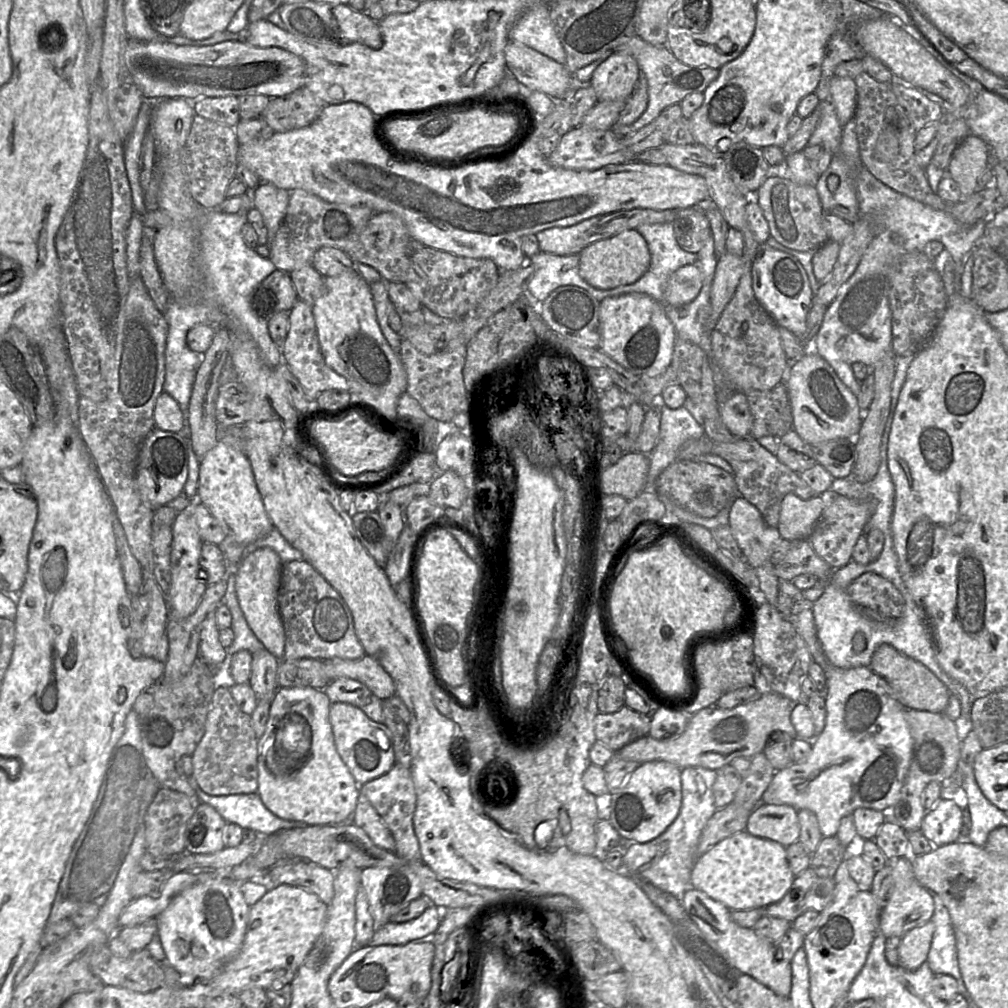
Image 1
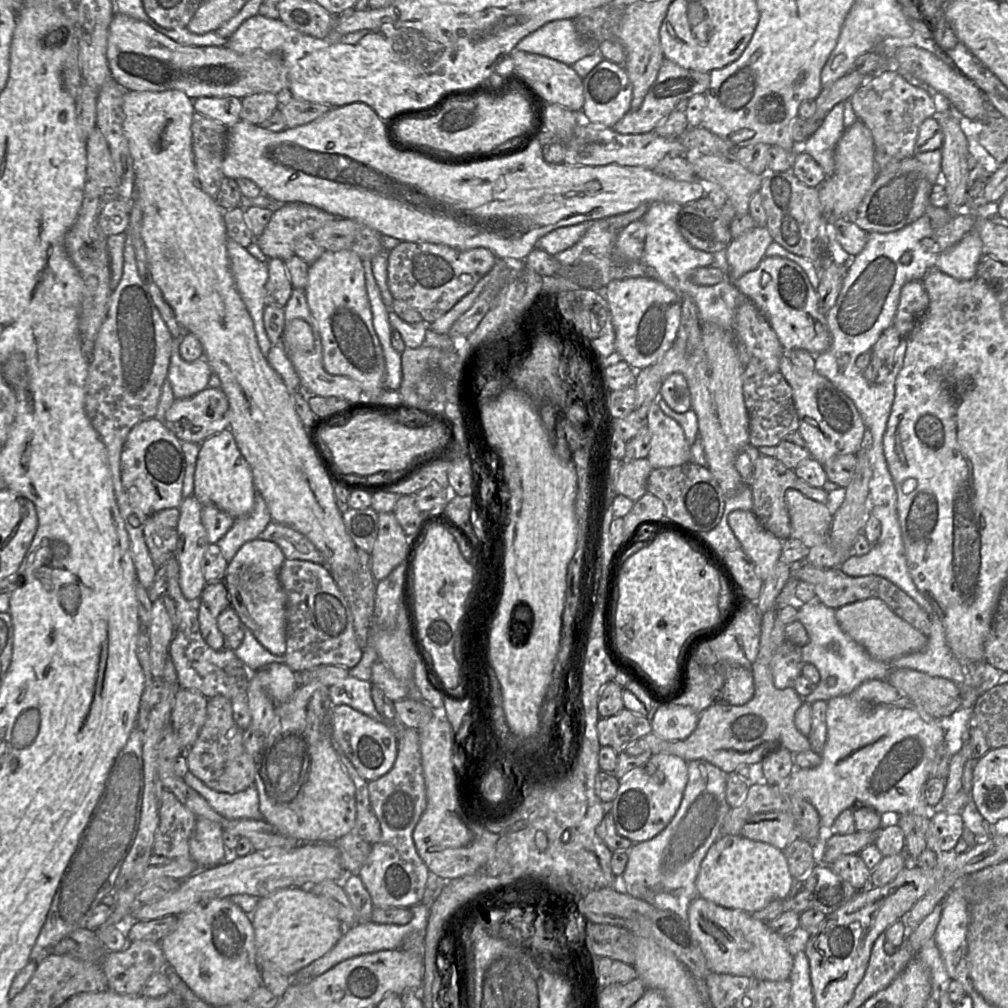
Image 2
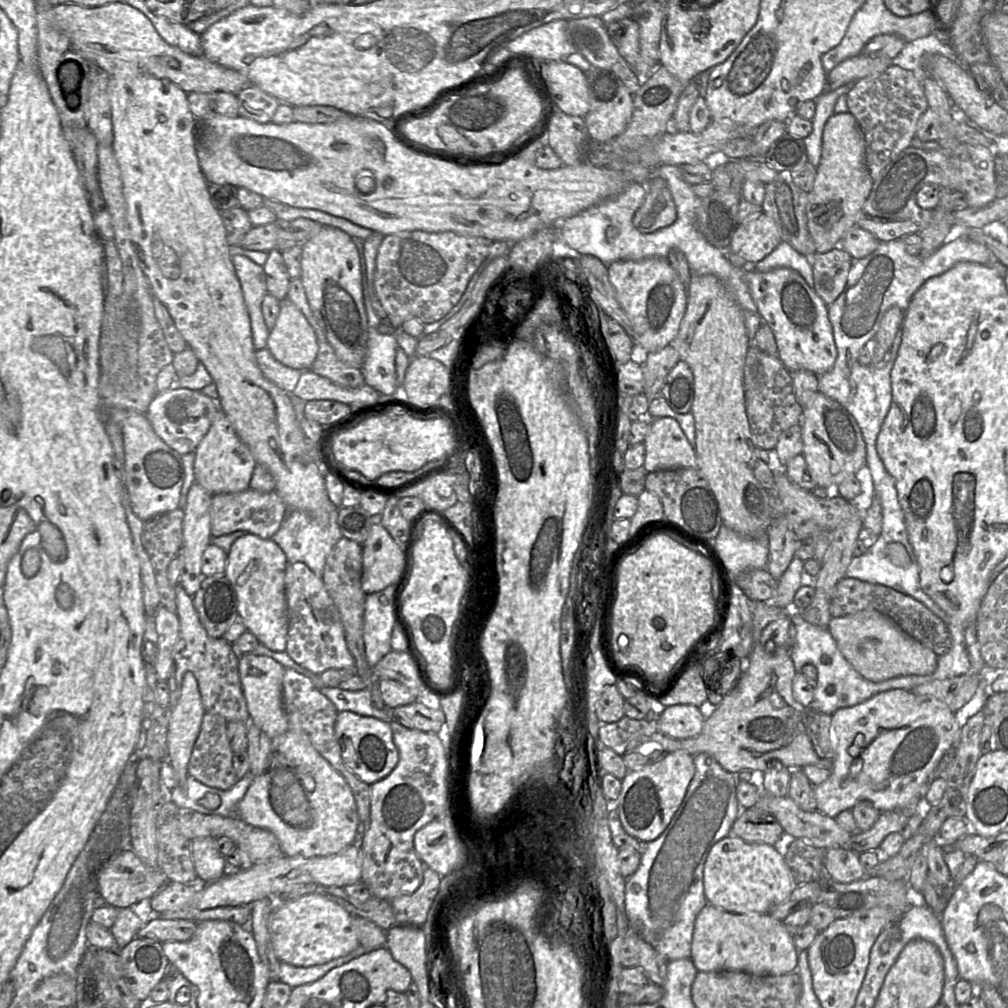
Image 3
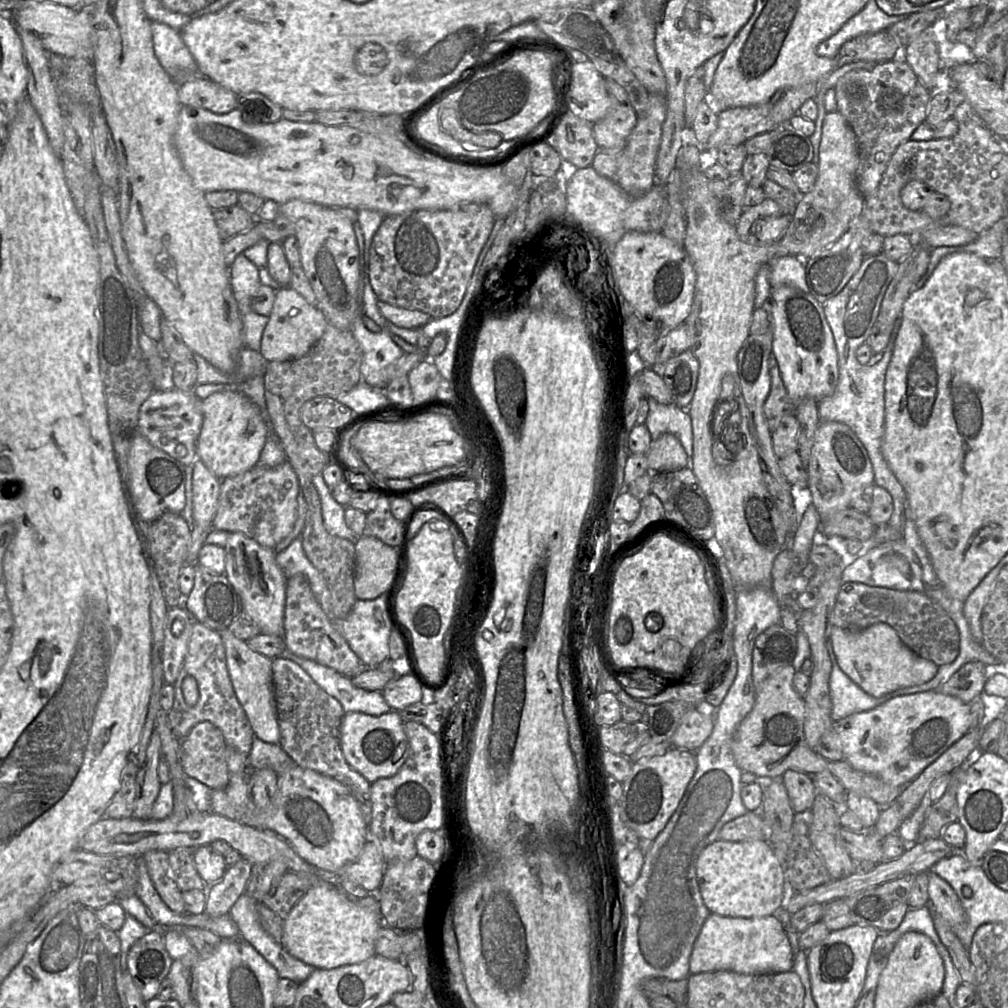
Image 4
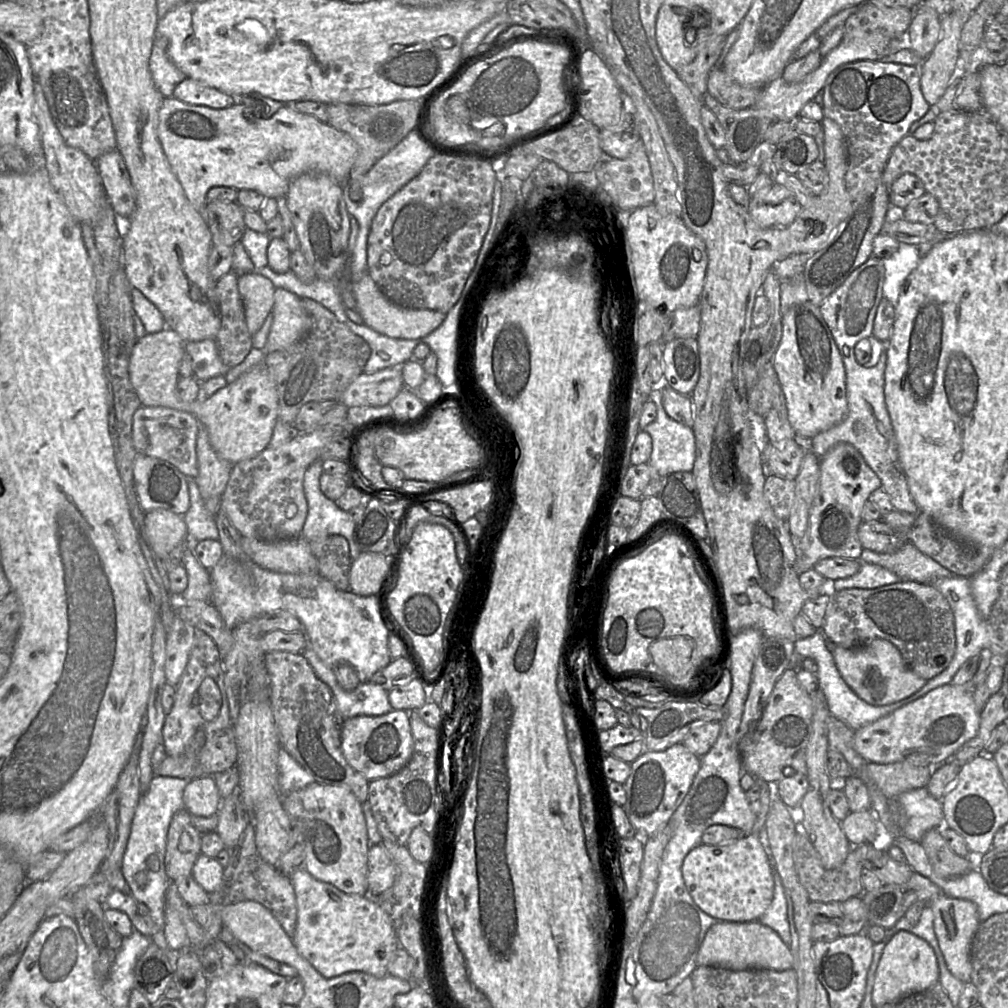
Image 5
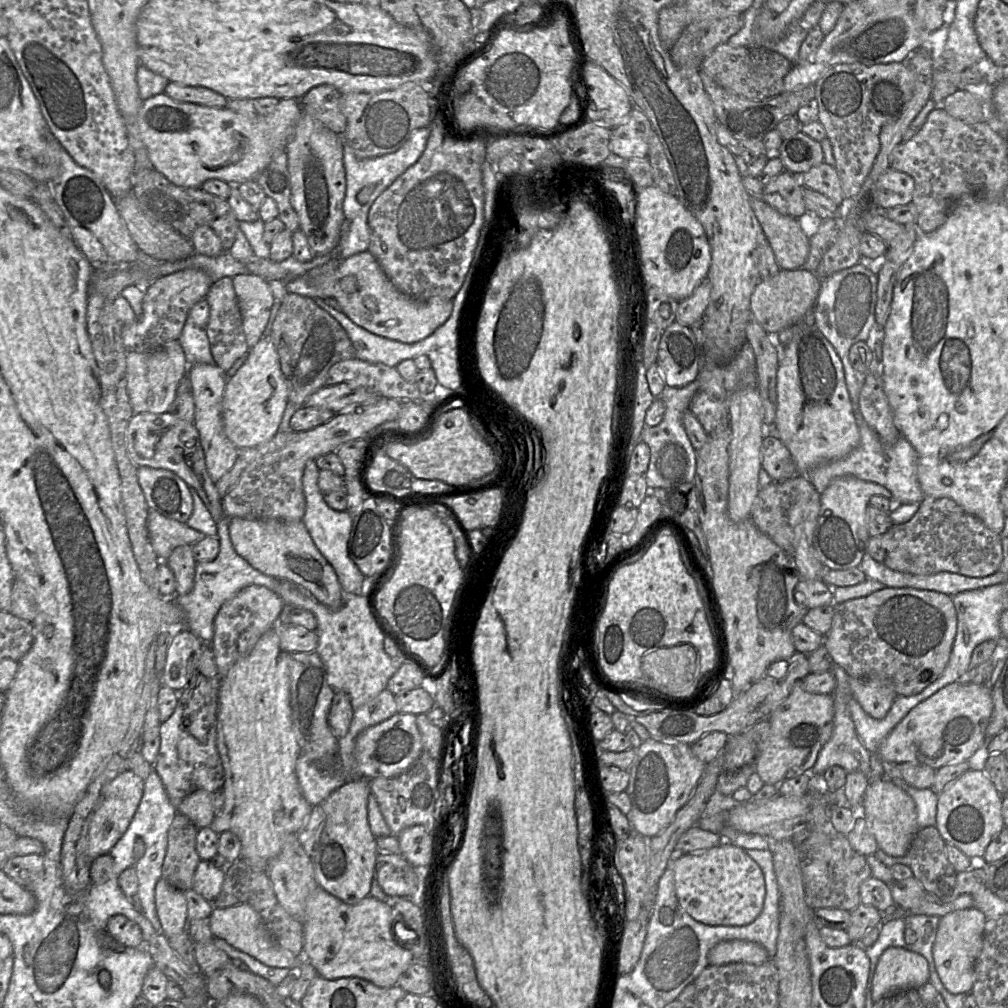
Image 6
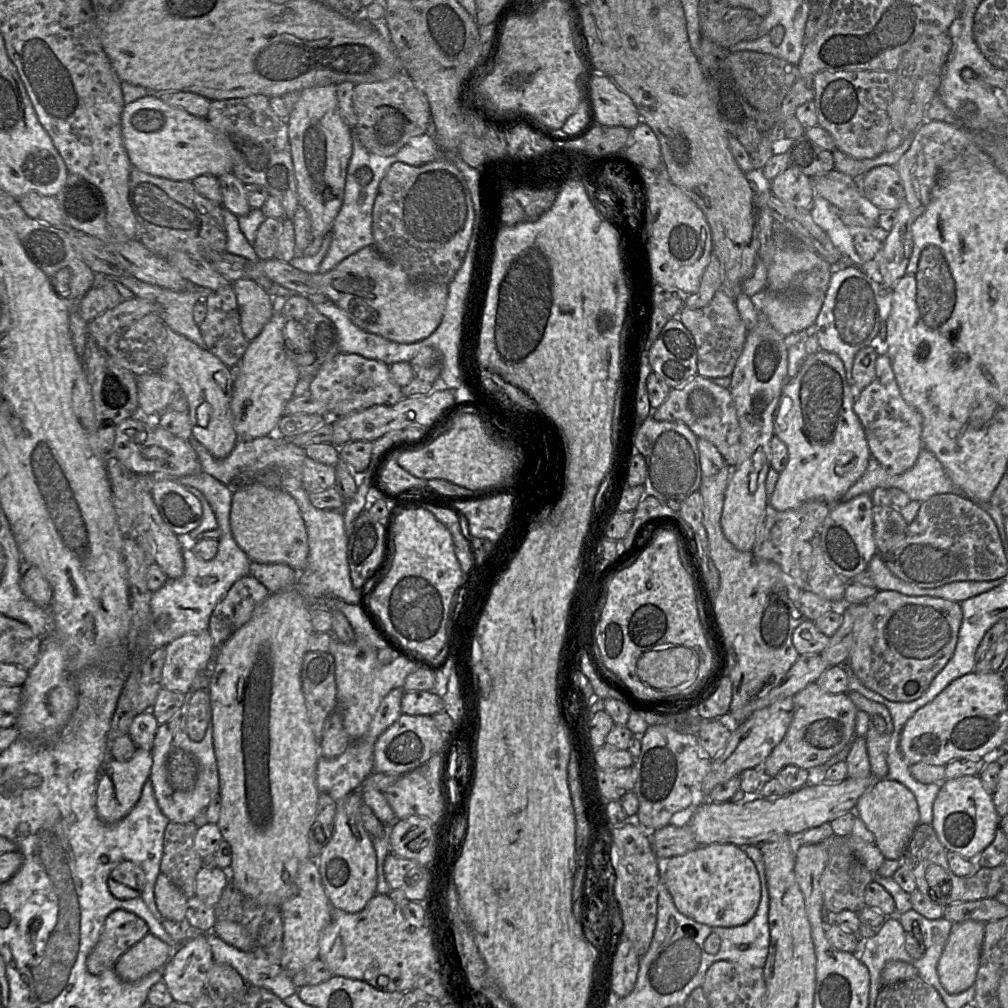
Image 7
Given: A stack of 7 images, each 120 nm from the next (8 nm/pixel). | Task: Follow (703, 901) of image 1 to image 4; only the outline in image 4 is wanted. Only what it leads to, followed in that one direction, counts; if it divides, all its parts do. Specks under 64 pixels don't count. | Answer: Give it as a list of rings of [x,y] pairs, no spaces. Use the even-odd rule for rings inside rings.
[[[711,913],[705,920],[690,956],[690,972],[730,970],[739,974],[784,973],[793,970],[794,953],[785,928],[774,915],[727,917]]]

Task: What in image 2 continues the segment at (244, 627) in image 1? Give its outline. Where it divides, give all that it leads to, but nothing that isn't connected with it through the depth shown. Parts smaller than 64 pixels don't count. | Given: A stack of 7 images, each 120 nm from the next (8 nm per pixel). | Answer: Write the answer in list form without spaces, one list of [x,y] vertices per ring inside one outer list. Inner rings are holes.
[[[243,626],[244,639],[242,644],[233,650],[235,655],[248,667],[250,672],[255,672],[271,663],[285,664],[285,656],[277,656],[265,649],[255,638],[253,633]]]

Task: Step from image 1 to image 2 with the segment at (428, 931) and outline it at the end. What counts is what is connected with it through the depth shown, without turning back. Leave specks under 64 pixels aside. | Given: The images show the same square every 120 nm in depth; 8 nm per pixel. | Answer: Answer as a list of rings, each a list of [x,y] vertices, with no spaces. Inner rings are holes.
[[[420,902],[411,907],[410,910],[412,912],[412,919],[409,923],[405,925],[377,924],[368,921],[364,923],[357,923],[353,927],[346,928],[341,939],[329,952],[291,976],[293,983],[308,982],[313,978],[322,975],[340,962],[349,958],[353,958],[363,954],[374,953],[381,950],[400,949],[402,946],[402,942],[406,936],[414,932],[426,931],[430,905],[426,905]]]

